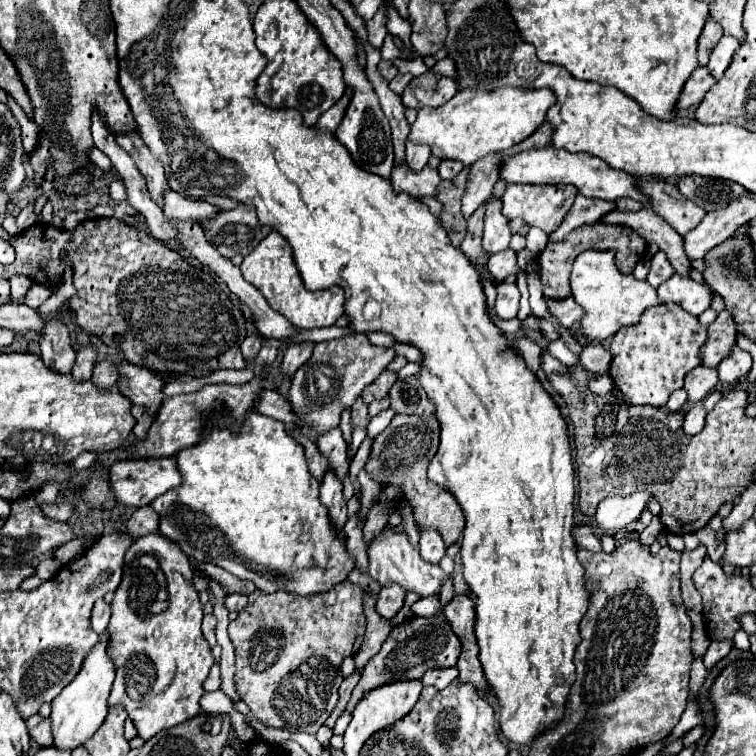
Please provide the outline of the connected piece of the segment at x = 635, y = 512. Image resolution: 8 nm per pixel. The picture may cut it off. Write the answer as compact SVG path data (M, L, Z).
M638 492L626 498L606 498L602 500L602 504L598 504L596 510L596 524L604 530L604 532L618 532L622 528L626 528L628 524L632 524L634 520L638 520L644 504L654 498L650 492Z

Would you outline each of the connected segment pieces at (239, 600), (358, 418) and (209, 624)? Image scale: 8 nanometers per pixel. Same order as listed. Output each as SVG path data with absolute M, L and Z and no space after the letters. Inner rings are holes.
M230 594L230 596L226 596L224 598L224 606L228 608L228 610L242 610L244 606L246 606L246 602L248 602L248 598L246 596L242 596L242 594Z
M358 398L358 402L354 402L354 406L350 408L350 424L352 428L368 428L370 424L370 414L368 414L368 406L362 402L362 398Z
M212 614L204 616L204 620L202 620L202 634L204 634L204 638L208 640L208 644L210 644L212 648L216 646L216 634L214 634L214 628L216 628L216 618L214 618Z

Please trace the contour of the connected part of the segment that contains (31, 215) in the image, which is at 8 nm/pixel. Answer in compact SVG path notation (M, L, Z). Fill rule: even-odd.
M28 206L20 212L16 218L16 223L22 230L35 224L36 215L33 206Z

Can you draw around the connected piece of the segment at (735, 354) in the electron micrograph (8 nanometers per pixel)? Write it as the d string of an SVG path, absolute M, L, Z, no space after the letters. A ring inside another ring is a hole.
M734 344L730 354L718 364L718 376L722 382L734 382L734 380L746 376L750 372L750 366L752 366L750 354L740 350L738 344Z

